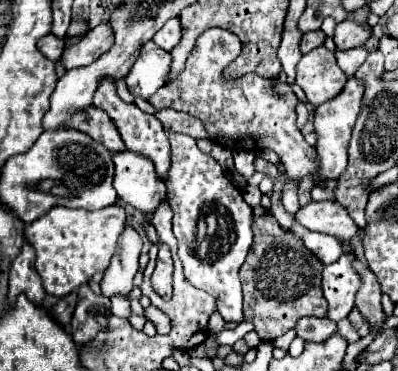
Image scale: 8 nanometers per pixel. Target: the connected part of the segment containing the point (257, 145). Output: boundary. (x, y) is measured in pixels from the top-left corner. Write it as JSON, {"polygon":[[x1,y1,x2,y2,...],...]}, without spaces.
{"polygon":[[209,28,205,30,189,54,185,70,157,90,149,102,155,108,173,108,189,112,199,118,209,138,229,150,263,150,271,148,281,158,289,178,303,178,313,174,317,158,313,146,303,140,303,134,295,126,297,96,290,85,278,79,261,78,259,74,245,74,241,78,225,80,223,68,229,66,241,54,241,40,229,30]]}

